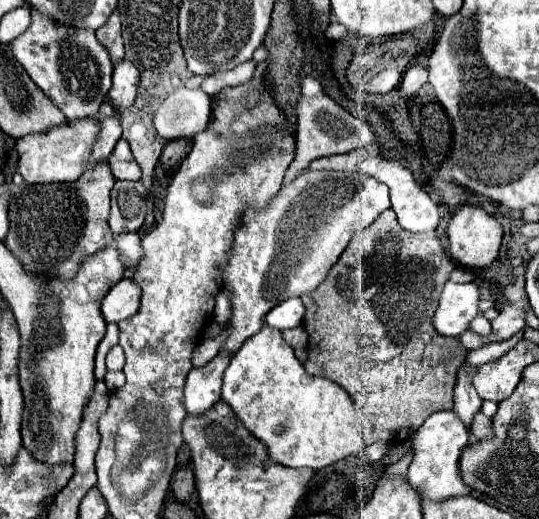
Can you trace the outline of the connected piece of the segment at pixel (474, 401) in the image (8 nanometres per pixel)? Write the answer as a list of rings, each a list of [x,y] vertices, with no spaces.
[[[458,371],[458,381],[454,387],[454,411],[458,413],[458,417],[462,419],[462,423],[468,429],[472,425],[474,415],[482,407],[482,399],[478,399],[478,395],[470,383],[470,375],[474,375],[474,371]]]

